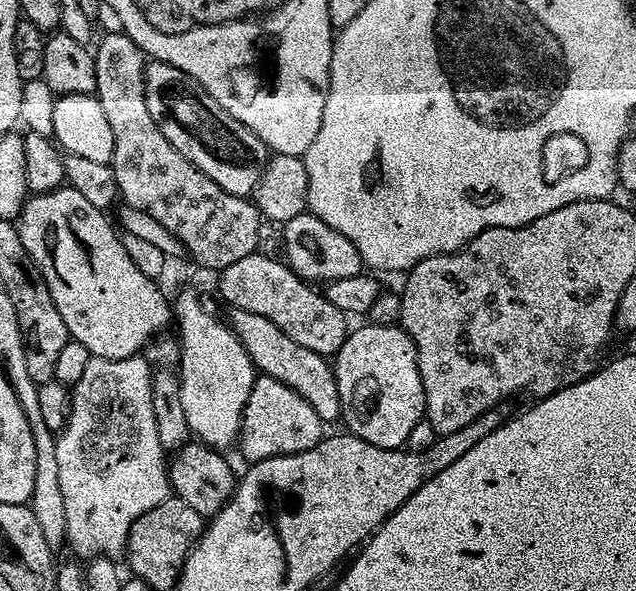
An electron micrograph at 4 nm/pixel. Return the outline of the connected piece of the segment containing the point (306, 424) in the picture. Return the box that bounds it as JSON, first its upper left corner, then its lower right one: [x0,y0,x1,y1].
[238,375,326,463]

